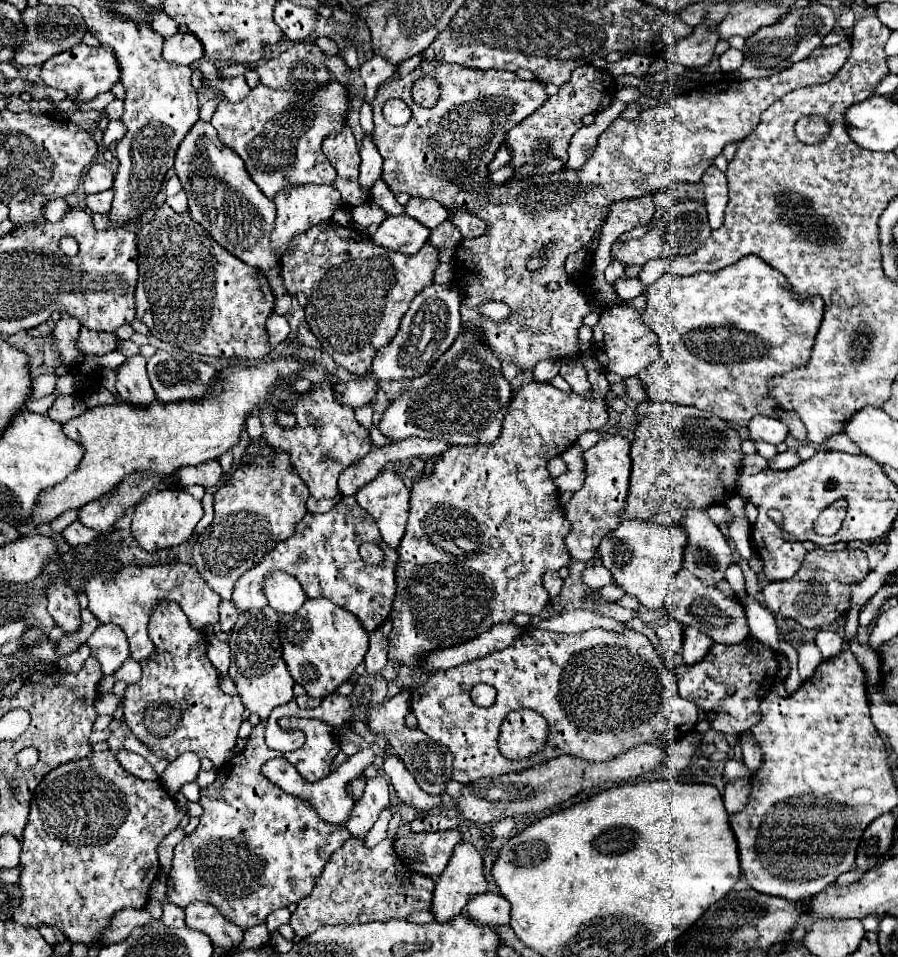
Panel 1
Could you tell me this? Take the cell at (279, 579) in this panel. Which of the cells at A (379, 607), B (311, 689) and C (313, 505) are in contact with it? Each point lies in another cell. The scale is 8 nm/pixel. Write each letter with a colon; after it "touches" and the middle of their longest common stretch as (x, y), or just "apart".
A: touches (285, 573)
B: touches (295, 610)
C: apart

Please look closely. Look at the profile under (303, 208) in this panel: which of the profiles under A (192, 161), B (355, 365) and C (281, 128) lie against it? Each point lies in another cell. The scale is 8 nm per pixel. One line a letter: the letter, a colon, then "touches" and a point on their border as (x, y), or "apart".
A: touches (270, 232)
B: touches (300, 235)
C: touches (301, 185)

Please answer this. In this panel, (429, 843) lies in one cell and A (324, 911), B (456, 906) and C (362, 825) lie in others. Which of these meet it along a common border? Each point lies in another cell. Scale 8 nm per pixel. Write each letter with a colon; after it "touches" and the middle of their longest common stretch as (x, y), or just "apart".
A: touches (406, 865)
B: touches (449, 860)
C: apart

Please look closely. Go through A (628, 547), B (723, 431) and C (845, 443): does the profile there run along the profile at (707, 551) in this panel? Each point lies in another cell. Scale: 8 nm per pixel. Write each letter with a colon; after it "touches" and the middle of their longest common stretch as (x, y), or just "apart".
A: touches (684, 545)
B: touches (694, 508)
C: apart

